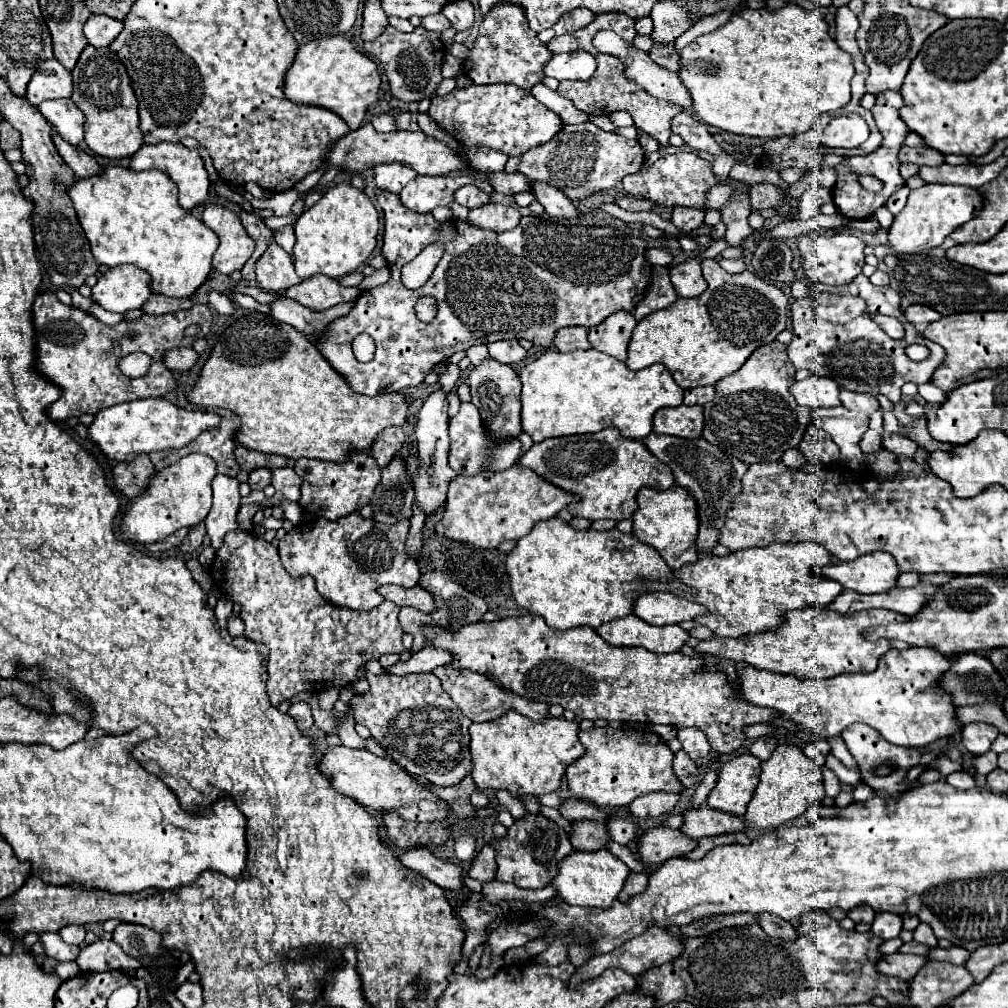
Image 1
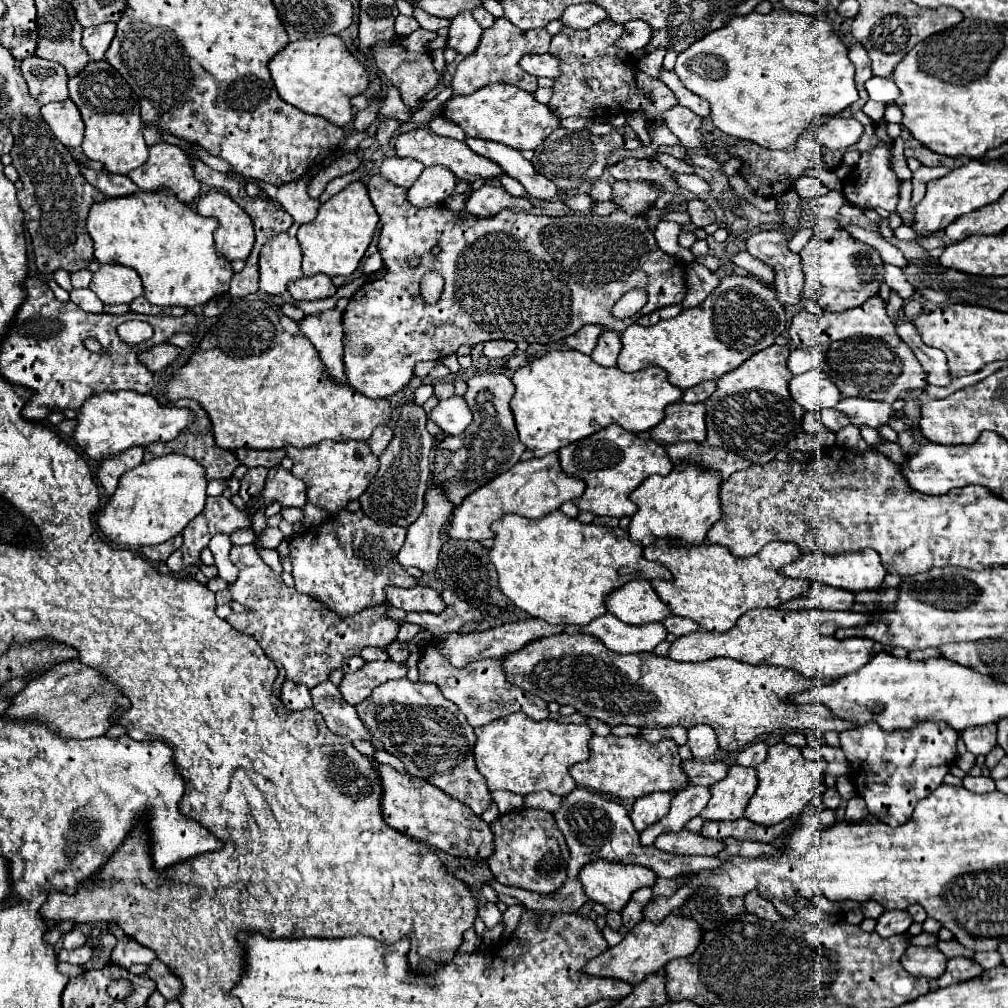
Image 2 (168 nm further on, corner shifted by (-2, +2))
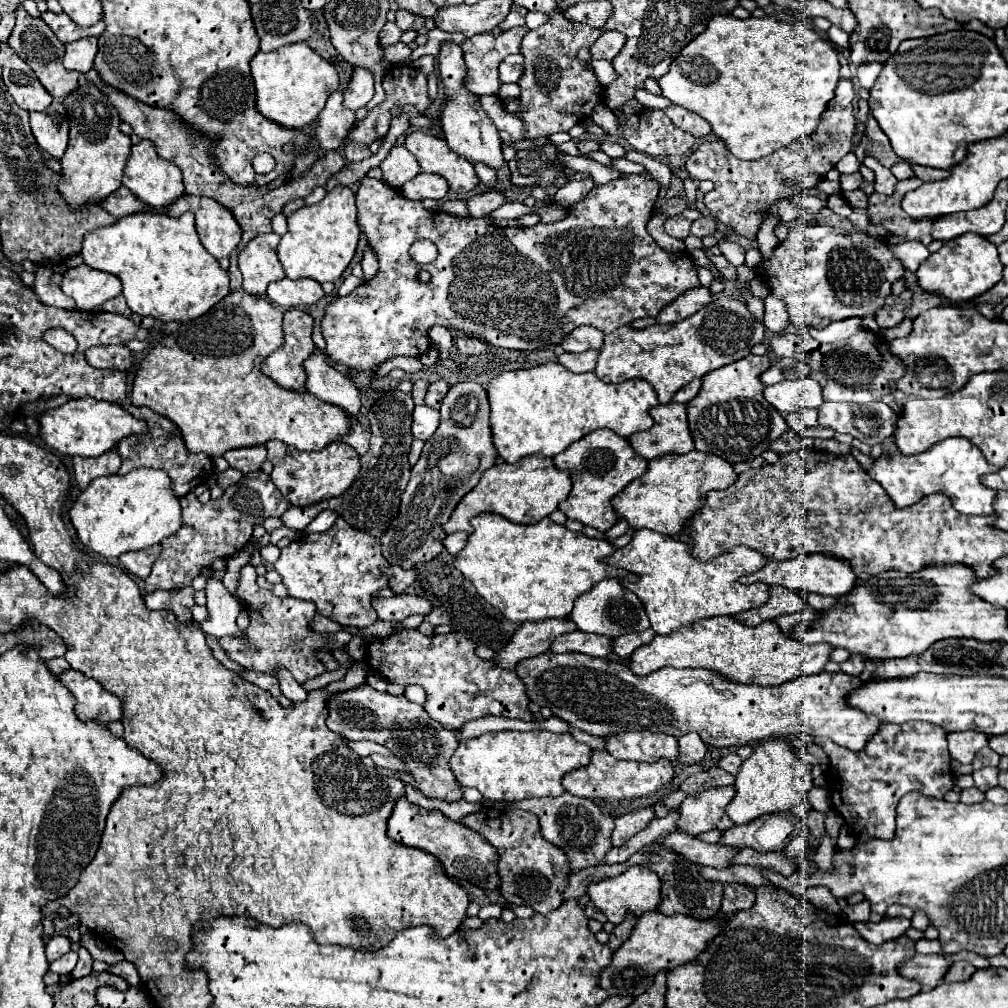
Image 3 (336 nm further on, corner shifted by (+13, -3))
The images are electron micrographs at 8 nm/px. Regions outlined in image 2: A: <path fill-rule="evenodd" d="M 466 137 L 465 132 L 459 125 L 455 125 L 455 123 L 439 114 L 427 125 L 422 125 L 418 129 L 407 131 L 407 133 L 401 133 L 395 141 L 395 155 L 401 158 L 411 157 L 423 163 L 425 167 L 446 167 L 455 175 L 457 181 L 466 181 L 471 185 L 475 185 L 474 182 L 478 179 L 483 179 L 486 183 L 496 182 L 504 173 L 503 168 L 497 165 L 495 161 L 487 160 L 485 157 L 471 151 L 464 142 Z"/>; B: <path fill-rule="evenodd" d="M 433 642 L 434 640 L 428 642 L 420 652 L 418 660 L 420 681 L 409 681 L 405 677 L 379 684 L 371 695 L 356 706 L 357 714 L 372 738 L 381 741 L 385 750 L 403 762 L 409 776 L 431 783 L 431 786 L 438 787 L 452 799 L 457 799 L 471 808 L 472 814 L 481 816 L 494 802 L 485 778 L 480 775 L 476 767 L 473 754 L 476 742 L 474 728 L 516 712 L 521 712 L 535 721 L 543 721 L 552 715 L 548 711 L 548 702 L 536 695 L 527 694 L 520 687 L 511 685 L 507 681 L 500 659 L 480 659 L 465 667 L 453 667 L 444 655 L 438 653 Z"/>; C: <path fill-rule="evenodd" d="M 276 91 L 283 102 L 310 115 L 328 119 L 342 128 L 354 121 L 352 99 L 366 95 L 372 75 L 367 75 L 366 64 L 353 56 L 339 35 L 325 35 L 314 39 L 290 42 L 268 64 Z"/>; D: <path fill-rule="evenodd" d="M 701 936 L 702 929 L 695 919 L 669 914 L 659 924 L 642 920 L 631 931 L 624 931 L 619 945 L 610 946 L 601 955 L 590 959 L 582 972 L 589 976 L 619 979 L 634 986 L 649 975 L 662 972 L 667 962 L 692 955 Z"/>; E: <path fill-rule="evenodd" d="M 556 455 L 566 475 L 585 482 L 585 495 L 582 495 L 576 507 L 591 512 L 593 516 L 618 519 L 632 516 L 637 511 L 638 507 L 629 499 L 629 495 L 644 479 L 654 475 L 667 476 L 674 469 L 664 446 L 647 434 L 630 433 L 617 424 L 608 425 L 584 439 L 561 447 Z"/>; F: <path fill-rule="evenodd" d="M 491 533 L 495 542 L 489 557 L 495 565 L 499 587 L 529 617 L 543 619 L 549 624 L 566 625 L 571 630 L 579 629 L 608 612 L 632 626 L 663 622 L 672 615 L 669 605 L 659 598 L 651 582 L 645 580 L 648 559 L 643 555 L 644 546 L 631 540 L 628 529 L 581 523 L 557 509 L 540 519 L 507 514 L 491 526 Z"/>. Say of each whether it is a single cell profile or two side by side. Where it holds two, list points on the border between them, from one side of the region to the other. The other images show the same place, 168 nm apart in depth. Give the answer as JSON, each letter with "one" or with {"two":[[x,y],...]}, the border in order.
{"A":{"two":[[426,125],[442,136],[448,136],[463,142]]},"B":{"two":[[420,680],[433,683],[460,710],[473,728]]},"C":"one","D":"one","E":"one","F":{"two":[[644,580],[639,578],[619,586],[606,599],[607,612]]}}

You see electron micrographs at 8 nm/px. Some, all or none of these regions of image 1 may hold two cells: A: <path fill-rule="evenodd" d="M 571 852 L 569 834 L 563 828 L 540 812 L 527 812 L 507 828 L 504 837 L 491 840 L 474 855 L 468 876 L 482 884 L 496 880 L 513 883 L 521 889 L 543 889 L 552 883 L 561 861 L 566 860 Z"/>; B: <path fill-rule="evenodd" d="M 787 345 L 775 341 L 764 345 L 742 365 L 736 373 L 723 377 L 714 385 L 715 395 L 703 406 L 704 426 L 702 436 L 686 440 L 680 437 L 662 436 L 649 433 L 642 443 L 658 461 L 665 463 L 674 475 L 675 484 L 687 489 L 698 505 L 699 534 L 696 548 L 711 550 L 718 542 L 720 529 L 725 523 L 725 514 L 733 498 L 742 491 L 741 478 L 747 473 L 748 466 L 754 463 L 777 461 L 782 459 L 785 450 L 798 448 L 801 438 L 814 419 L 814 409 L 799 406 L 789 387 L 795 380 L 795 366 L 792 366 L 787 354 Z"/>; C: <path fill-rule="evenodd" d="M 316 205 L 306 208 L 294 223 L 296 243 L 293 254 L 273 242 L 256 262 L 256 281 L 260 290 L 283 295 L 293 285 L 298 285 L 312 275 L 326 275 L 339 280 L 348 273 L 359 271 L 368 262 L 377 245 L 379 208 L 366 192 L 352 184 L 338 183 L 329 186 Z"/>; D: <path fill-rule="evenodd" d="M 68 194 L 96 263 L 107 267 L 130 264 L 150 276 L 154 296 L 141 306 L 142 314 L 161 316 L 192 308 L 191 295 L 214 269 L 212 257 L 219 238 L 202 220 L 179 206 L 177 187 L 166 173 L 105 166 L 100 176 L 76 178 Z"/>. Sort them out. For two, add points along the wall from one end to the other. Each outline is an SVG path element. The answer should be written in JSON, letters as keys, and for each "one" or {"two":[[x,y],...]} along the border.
{"A":{"two":[[490,843],[494,851],[495,879]]},"B":{"two":[[702,436],[725,452],[736,456],[747,466]]},"C":{"two":[[292,255],[291,259],[294,270],[302,279]]},"D":{"two":[[154,294],[157,293],[174,298],[189,298]]}}

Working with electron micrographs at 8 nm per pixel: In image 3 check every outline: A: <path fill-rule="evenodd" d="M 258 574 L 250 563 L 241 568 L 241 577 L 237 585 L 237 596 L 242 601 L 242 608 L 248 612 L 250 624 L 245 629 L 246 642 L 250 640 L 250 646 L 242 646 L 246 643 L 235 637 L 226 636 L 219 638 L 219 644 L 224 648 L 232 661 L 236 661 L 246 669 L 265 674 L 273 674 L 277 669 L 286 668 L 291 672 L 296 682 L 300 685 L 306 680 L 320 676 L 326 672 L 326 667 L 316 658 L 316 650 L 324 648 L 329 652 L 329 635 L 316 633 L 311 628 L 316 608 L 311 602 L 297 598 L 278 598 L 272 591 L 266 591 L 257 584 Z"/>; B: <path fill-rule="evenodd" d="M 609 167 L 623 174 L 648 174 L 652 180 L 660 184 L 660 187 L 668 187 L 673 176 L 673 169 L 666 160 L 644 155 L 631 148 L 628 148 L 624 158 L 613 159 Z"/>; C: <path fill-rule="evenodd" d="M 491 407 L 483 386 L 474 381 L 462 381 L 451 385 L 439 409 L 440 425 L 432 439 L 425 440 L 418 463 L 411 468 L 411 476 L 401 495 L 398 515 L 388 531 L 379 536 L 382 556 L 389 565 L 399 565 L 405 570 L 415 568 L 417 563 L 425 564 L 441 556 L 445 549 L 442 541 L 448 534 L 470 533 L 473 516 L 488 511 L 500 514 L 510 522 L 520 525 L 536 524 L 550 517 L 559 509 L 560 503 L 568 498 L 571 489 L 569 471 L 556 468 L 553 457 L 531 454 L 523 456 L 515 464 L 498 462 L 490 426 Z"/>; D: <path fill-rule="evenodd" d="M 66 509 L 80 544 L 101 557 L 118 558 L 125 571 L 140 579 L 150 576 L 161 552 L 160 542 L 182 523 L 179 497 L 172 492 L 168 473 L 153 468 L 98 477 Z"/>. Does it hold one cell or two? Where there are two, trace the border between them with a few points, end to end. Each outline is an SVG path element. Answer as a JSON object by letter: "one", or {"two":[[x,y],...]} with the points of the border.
{"A":"one","B":{"two":[[624,157],[638,163],[648,173]]},"C":{"two":[[495,464],[480,476],[455,506],[442,525],[446,534]]},"D":{"two":[[159,545],[155,544],[153,546],[141,547],[138,550],[126,551],[118,558]]}}

